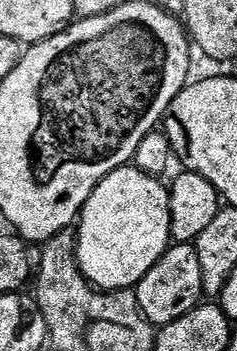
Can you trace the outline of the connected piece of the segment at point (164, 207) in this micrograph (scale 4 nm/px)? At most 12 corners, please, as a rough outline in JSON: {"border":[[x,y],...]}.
{"border":[[123,167],[94,188],[78,266],[134,289],[172,244],[170,190]]}

